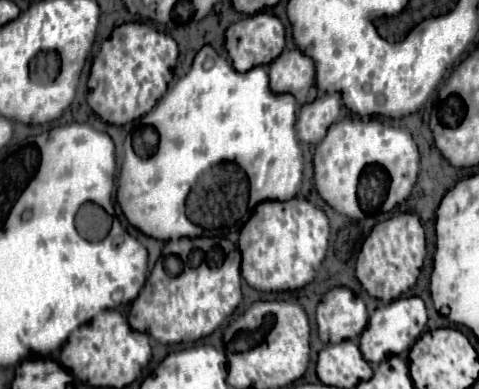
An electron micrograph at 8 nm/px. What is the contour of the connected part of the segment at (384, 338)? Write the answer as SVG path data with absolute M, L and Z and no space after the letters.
M400 297L400 299L384 305L384 307L378 307L372 313L364 333L358 339L358 345L360 345L360 351L362 351L366 361L380 363L382 359L396 357L396 355L408 351L424 331L426 331L424 301L420 297Z

